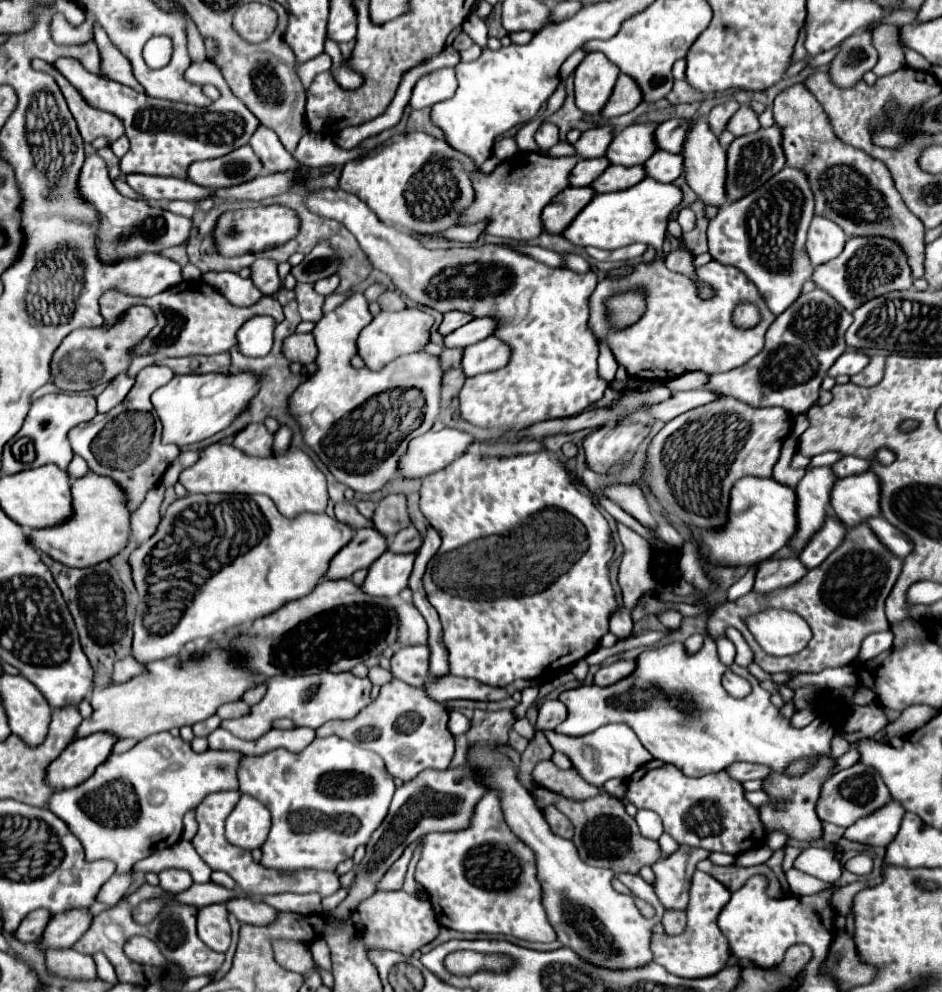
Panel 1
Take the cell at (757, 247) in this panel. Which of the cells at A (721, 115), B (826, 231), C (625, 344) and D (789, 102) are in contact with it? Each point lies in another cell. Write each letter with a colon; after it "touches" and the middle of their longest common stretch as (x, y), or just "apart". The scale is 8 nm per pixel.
A: apart
B: touches (806, 242)
C: touches (750, 281)
D: touches (808, 183)

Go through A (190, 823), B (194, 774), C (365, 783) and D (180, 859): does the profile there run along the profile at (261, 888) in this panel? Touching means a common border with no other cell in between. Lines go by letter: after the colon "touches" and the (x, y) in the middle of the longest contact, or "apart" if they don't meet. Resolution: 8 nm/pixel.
A: touches (197, 824)
B: touches (214, 792)
C: touches (294, 871)
D: touches (200, 856)

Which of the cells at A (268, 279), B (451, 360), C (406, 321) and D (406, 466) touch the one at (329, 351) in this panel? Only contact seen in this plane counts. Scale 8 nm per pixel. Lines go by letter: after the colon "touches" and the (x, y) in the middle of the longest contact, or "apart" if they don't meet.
A: apart
B: touches (440, 364)
C: touches (392, 360)
D: touches (407, 447)

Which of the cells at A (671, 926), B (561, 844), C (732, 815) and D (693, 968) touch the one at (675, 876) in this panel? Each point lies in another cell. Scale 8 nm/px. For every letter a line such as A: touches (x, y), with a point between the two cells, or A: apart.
A: touches (676, 910)
B: touches (658, 898)
C: touches (695, 847)
D: touches (689, 890)

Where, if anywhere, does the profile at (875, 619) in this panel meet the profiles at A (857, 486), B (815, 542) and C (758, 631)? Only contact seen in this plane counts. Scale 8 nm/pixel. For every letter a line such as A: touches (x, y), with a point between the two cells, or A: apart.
A: touches (858, 524)
B: touches (831, 553)
C: touches (780, 609)

